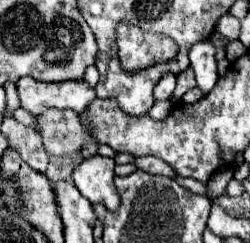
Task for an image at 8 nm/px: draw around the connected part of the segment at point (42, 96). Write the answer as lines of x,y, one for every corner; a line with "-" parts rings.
23,77
21,81
17,81
17,91
21,107
33,115
43,113
45,107
63,107
85,113
85,109
97,97
95,87
91,87
85,79
43,83
35,81
33,77

